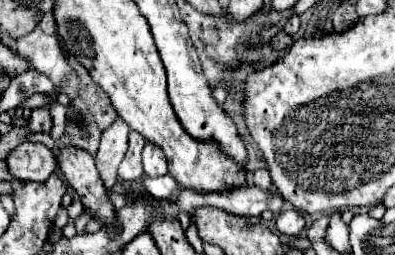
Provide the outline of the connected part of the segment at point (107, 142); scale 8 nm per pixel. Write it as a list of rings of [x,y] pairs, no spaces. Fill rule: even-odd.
[[[116,119],[108,129],[102,131],[100,149],[96,153],[96,167],[106,189],[112,189],[112,185],[118,181],[116,169],[124,159],[124,153],[128,147],[128,133],[130,133],[130,127],[126,127],[122,119]]]

